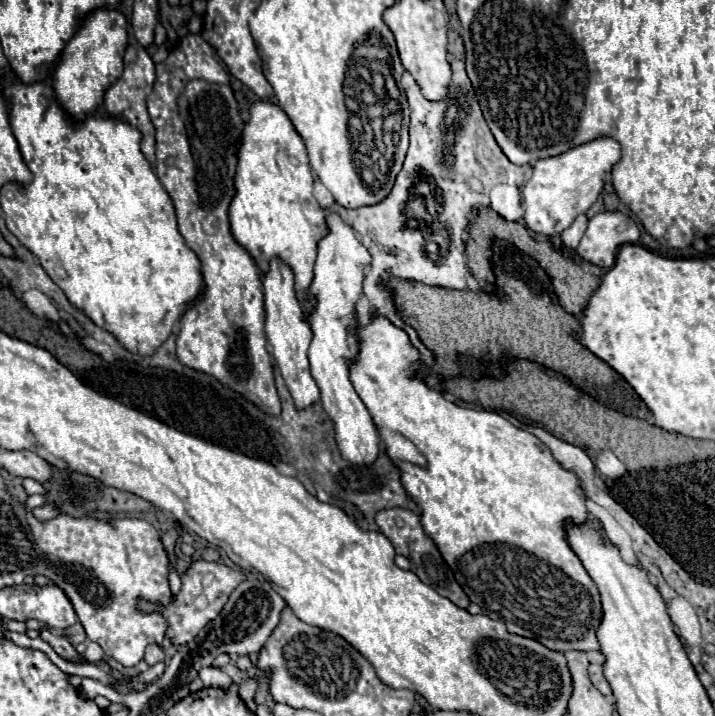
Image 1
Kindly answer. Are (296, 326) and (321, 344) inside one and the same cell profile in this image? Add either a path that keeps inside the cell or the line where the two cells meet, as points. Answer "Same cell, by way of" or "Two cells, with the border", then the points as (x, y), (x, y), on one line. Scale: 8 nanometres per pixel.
Two cells, with the border (307, 317), (313, 332), (308, 358), (312, 378), (314, 378), (320, 389), (321, 398), (319, 403)

